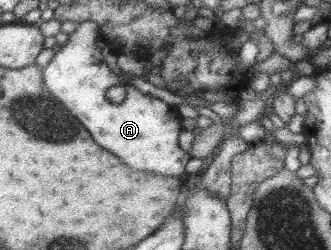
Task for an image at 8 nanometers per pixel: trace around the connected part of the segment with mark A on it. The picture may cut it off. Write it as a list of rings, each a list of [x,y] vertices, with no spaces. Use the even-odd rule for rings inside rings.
[[[95,22],[78,23],[61,49],[41,68],[45,90],[81,122],[95,144],[115,154],[123,164],[129,164],[131,170],[184,178],[183,168],[191,156],[178,146],[177,137],[183,129],[177,109],[139,92],[121,76],[113,74],[101,57],[100,48],[95,46],[98,33]],[[112,86],[125,88],[125,99],[121,104],[113,105],[105,100],[105,92]]]

